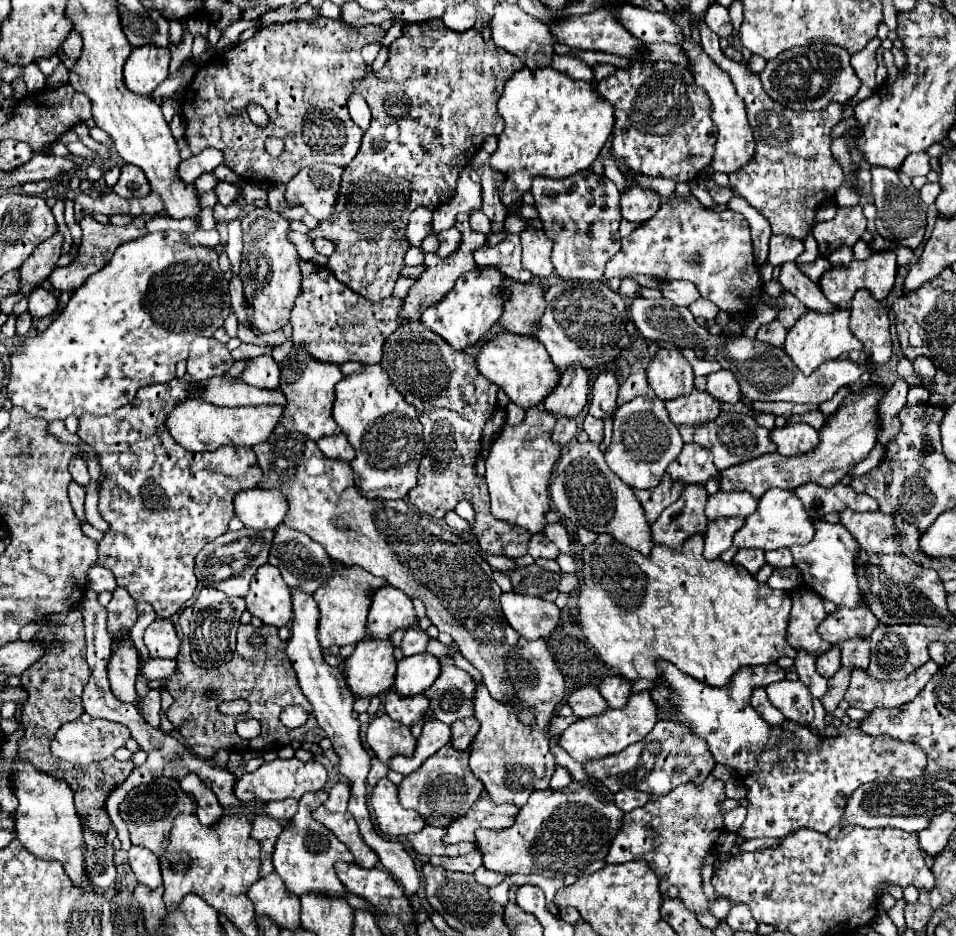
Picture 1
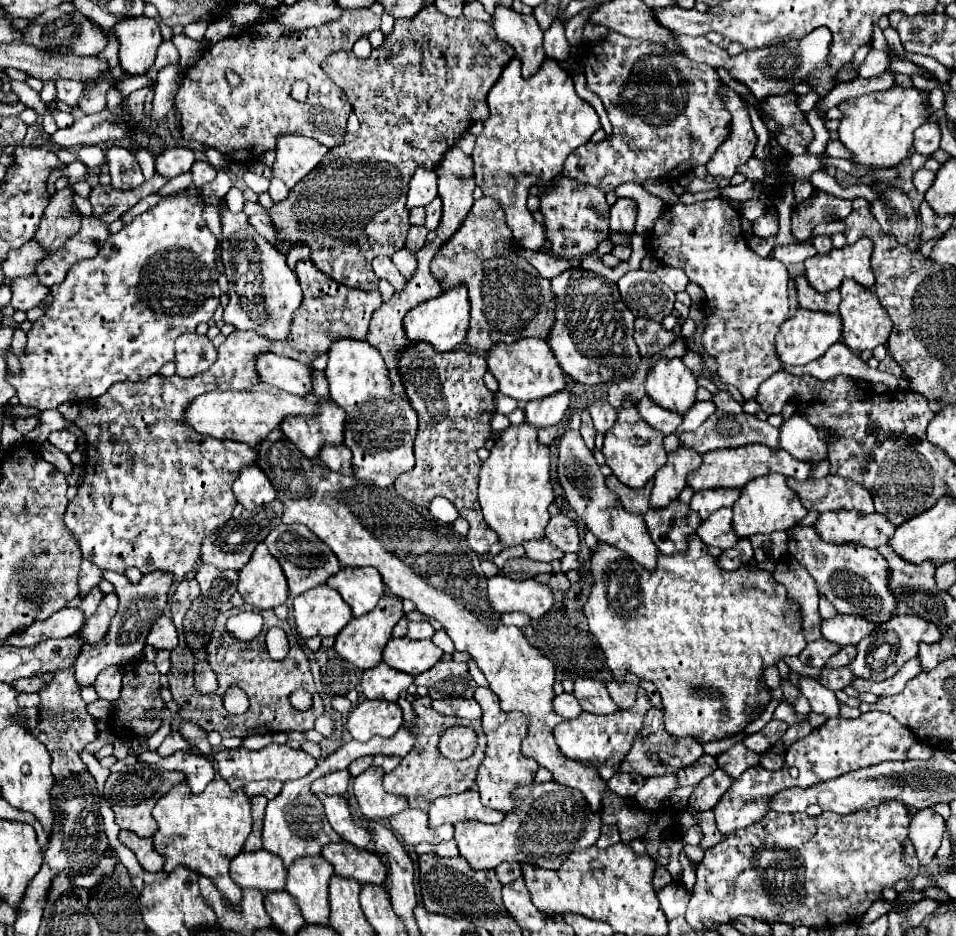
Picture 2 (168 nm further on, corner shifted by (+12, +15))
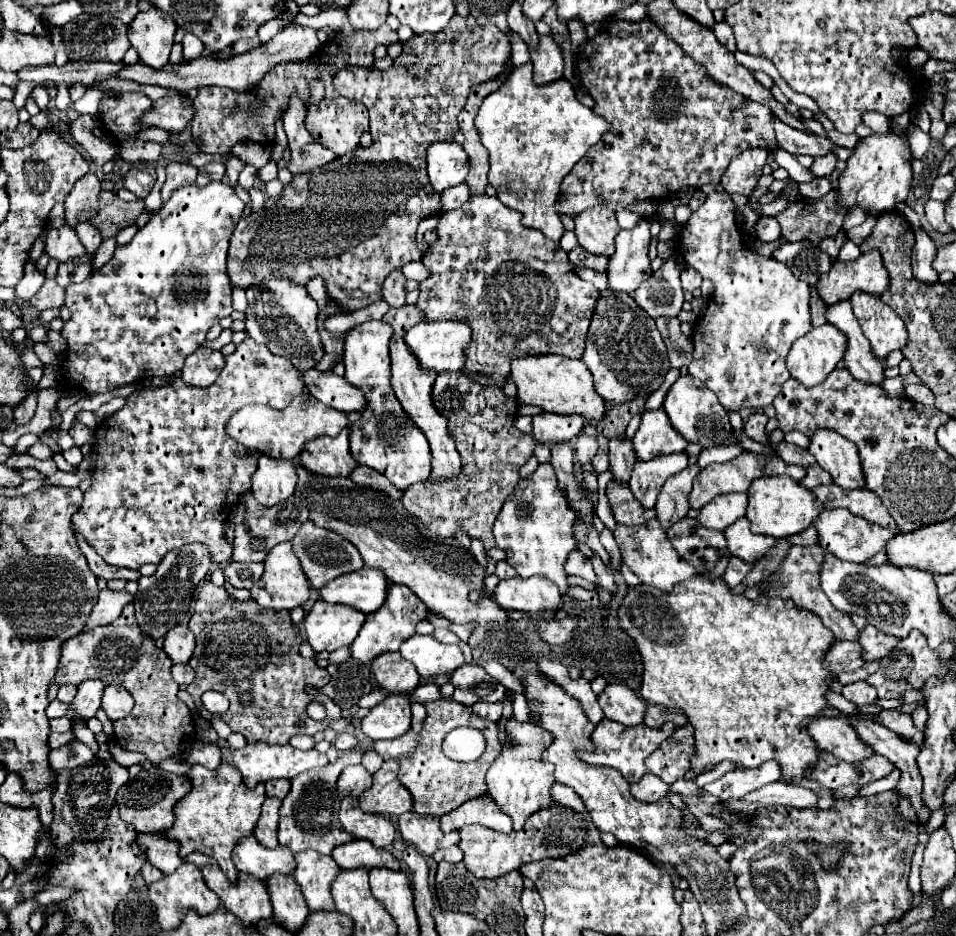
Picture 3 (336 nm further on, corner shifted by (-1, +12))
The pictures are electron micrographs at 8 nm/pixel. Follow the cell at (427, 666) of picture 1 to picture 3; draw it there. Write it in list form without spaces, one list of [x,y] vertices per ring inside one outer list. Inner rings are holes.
[[[412,635],[412,639],[400,647],[400,655],[412,661],[418,675],[424,679],[450,675],[456,667],[464,665],[464,655],[458,645],[444,645],[432,635]]]

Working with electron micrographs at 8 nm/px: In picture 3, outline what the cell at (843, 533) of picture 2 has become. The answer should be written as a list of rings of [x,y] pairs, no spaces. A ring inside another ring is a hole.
[[[840,507],[840,509],[824,509],[818,515],[814,527],[818,531],[820,547],[824,547],[830,555],[834,555],[834,557],[838,557],[842,561],[854,561],[854,563],[866,563],[870,557],[874,557],[878,551],[884,549],[888,539],[892,539],[896,535],[896,531],[888,531],[888,529],[884,529],[880,525],[868,523],[866,519],[852,515],[844,507]]]

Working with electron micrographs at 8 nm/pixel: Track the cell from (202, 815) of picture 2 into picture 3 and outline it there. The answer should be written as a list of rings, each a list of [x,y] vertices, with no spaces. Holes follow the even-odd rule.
[[[222,761],[216,769],[206,769],[202,765],[192,765],[188,775],[192,783],[192,791],[176,805],[176,821],[172,829],[166,831],[168,839],[180,843],[180,857],[186,857],[192,851],[200,851],[222,867],[222,871],[236,881],[238,871],[232,863],[232,847],[240,837],[250,835],[254,831],[256,819],[260,817],[260,805],[266,799],[264,783],[258,783],[256,789],[248,789],[242,783],[242,775],[236,765]]]

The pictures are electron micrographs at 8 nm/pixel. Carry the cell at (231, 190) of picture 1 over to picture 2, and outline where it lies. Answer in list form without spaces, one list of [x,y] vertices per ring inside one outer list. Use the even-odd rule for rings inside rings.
[[[205,160],[195,162],[193,168],[191,168],[191,172],[193,172],[193,182],[195,182],[199,188],[203,188],[205,184],[209,184],[209,182],[215,178],[215,174],[217,174],[217,170],[215,170],[209,162],[205,162]]]

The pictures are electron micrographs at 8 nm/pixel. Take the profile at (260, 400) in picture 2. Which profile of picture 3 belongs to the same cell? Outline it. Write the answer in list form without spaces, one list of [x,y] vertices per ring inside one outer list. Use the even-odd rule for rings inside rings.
[[[298,395],[284,411],[276,411],[268,405],[246,405],[228,421],[228,435],[238,443],[244,443],[248,449],[268,455],[272,459],[294,459],[302,453],[304,445],[312,439],[330,435],[336,437],[342,429],[346,429],[348,417],[342,411],[326,407],[312,395]]]

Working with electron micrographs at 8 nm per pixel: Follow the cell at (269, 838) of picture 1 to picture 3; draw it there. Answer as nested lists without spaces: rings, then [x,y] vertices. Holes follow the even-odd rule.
[[[266,797],[266,801],[262,803],[262,813],[256,821],[254,827],[254,837],[264,843],[264,847],[278,847],[278,839],[276,839],[276,829],[278,829],[278,809],[280,809],[282,801],[276,797]]]

